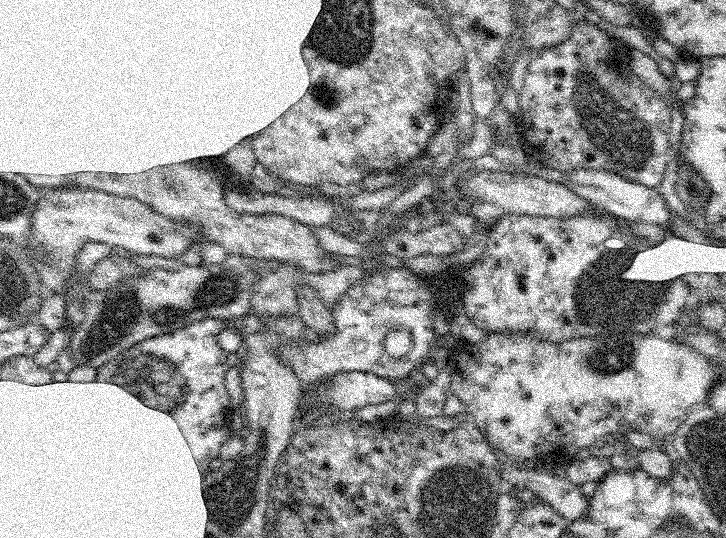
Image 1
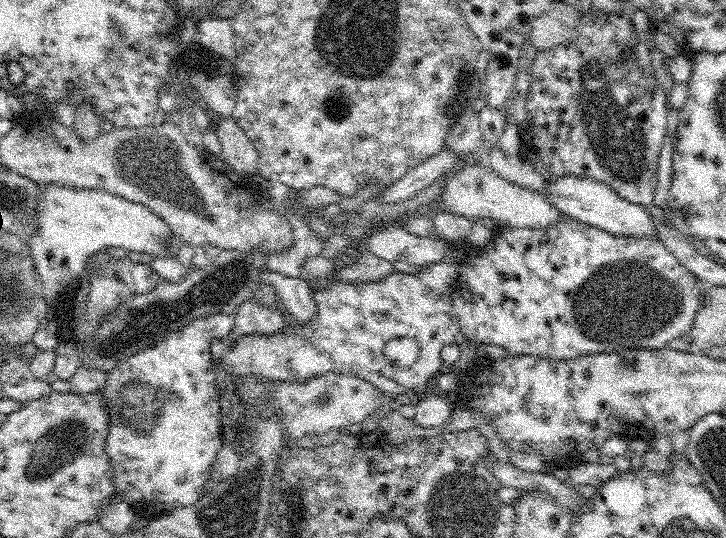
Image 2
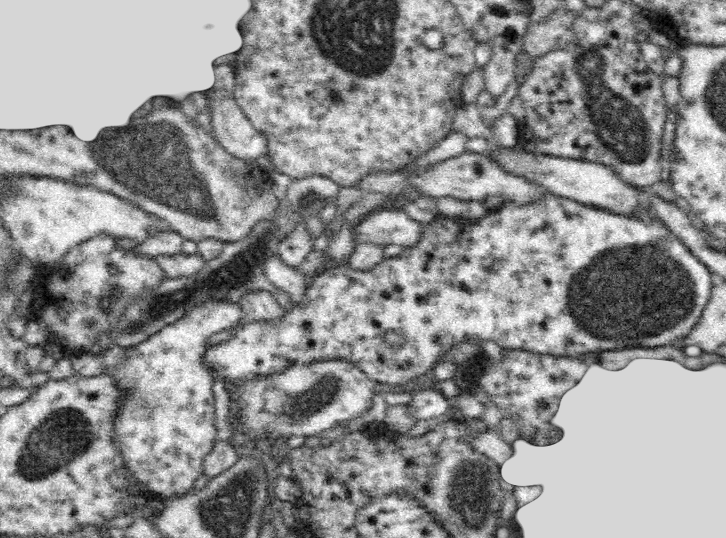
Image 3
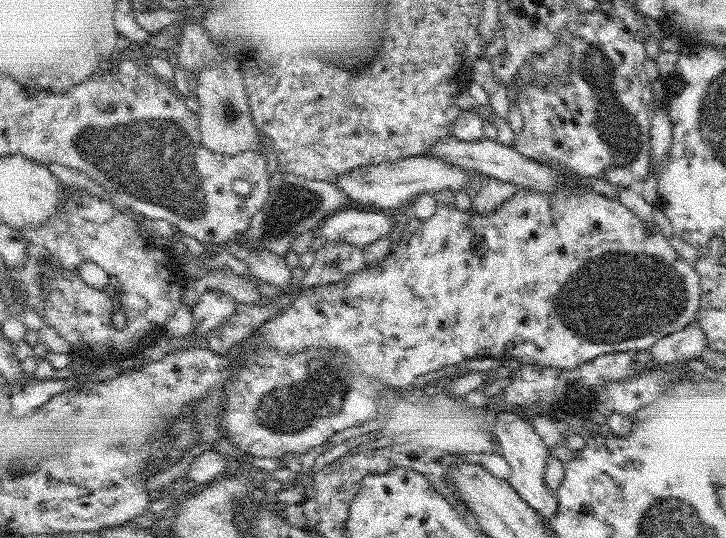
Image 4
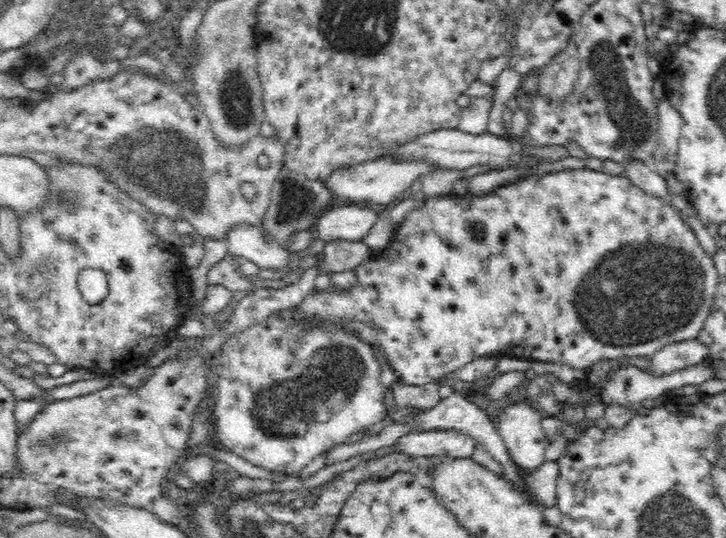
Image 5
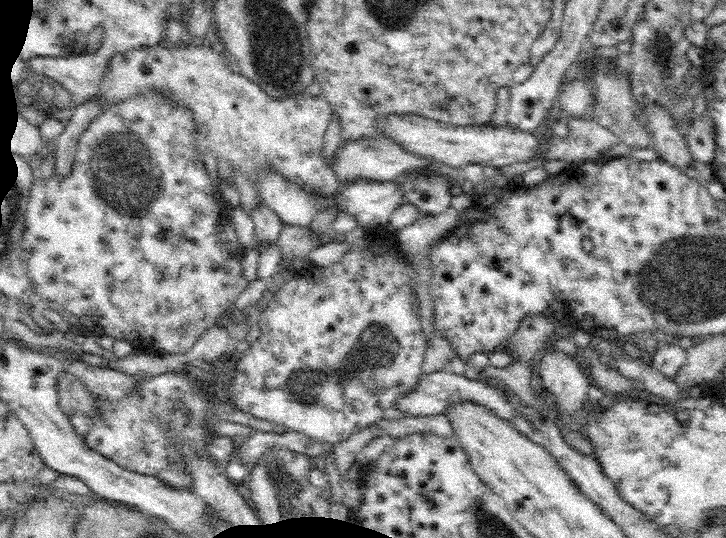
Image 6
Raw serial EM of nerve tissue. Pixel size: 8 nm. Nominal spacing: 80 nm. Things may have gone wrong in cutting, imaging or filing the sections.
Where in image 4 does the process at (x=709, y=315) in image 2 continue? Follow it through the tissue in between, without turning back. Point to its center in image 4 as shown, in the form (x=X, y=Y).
(x=686, y=345)

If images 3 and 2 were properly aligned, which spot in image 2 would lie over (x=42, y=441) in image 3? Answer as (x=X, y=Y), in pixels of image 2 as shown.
(x=46, y=447)

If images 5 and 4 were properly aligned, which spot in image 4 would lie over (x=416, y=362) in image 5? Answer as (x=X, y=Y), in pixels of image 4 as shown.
(x=400, y=364)

